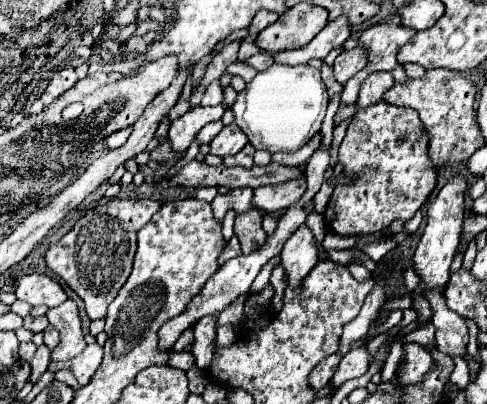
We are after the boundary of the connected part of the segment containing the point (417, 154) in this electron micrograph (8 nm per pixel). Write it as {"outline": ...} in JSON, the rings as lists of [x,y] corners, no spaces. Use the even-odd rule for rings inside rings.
{"outline":[[[377,102],[369,108],[363,108],[357,112],[357,116],[347,126],[347,134],[339,146],[339,162],[345,164],[345,174],[355,174],[357,180],[353,184],[337,186],[333,190],[333,196],[327,204],[327,210],[323,214],[325,226],[341,236],[367,236],[383,230],[393,220],[411,220],[415,212],[421,208],[421,204],[427,200],[431,190],[437,182],[437,172],[431,166],[429,152],[427,152],[427,136],[421,128],[421,120],[417,112],[397,108],[385,102]]]}

